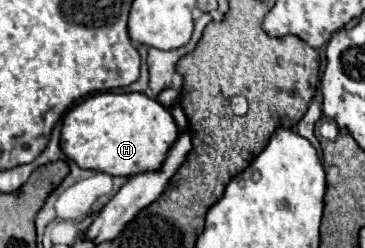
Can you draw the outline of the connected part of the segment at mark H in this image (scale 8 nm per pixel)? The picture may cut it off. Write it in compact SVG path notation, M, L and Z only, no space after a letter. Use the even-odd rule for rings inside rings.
M102 92L88 96L64 116L60 148L80 168L128 178L162 166L176 138L178 126L158 100L138 92Z

